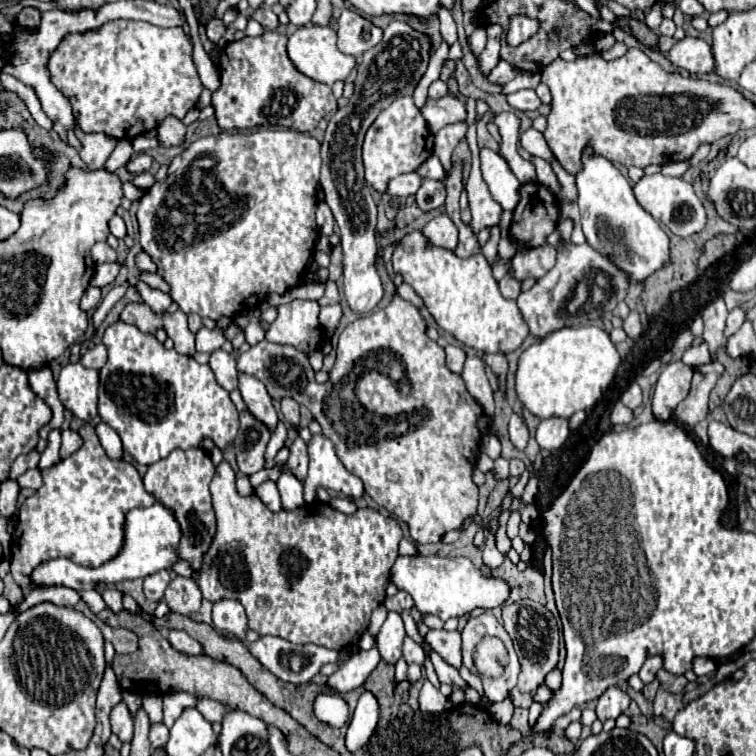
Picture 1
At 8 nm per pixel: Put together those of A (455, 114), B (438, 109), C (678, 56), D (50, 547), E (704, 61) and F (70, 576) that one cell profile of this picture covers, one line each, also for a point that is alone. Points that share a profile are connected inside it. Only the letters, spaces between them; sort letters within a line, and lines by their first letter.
A B
C E
D
F

